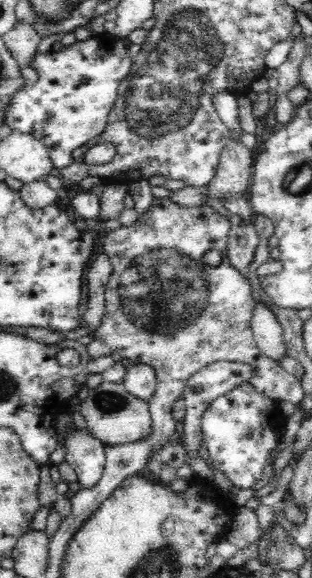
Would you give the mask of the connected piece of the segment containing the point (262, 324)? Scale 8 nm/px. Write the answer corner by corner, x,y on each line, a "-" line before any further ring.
257,305
252,313
251,329
259,351
280,366
280,361
286,357
287,348
283,338
283,328
277,321
273,308

